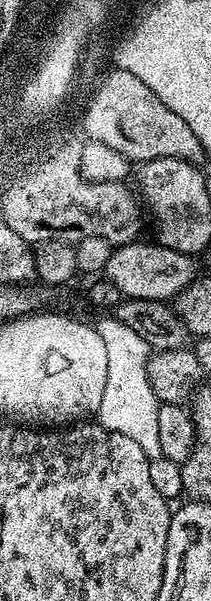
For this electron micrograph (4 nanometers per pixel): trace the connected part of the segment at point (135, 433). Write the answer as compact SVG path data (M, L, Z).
M119 322L116 326L104 326L102 344L108 346L108 386L102 392L99 425L122 432L128 439L134 440L138 448L152 446L152 402L156 397L154 388L144 390L150 357L146 340L140 339L138 332L130 332L126 324Z

